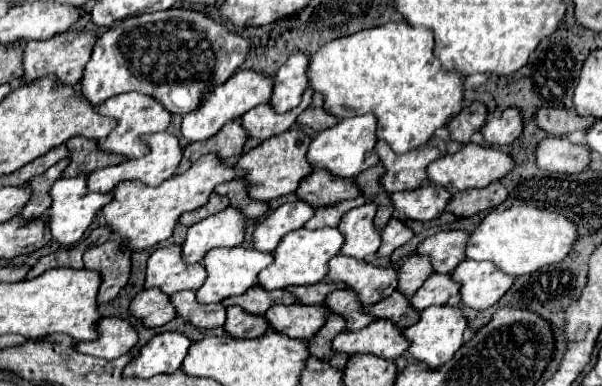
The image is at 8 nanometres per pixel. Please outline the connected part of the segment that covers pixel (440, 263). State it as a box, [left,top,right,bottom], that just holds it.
[418,229,468,273]

